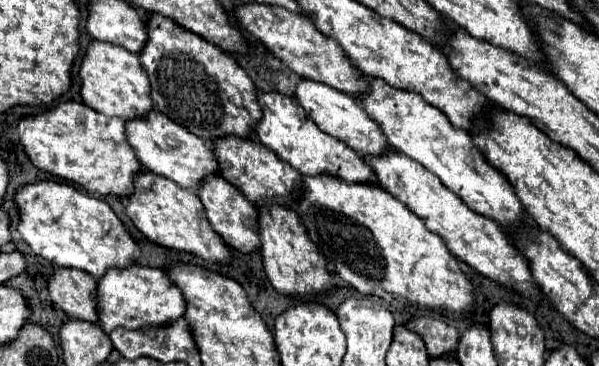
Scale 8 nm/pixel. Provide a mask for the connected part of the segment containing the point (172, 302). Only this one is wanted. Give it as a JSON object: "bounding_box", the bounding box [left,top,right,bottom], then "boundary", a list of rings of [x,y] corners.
{"bounding_box":[98,264,186,334],"boundary":[[[132,264],[126,268],[112,268],[98,280],[98,322],[106,334],[114,328],[122,326],[128,330],[138,330],[144,326],[164,326],[178,320],[184,310],[186,302],[182,292],[172,284],[172,280],[158,268]]]}

